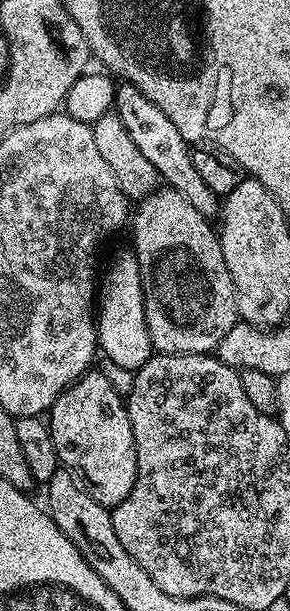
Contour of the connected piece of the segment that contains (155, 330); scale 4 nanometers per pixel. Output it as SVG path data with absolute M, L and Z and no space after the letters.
M160 186L155 191L150 192L144 200L138 201L136 210L129 220L129 229L131 228L131 240L133 251L139 269L141 270L141 286L143 287L143 301L145 302L145 322L149 326L149 338L151 339L151 347L156 353L166 354L169 352L202 352L211 354L216 351L221 342L221 338L225 338L225 334L229 334L229 330L237 322L237 313L235 311L235 287L233 286L233 278L229 274L229 270L225 266L225 258L221 254L221 246L219 245L219 237L216 229L213 227L212 221L206 216L197 214L195 207L190 204L186 198L181 198L181 194L177 194L177 190Z

